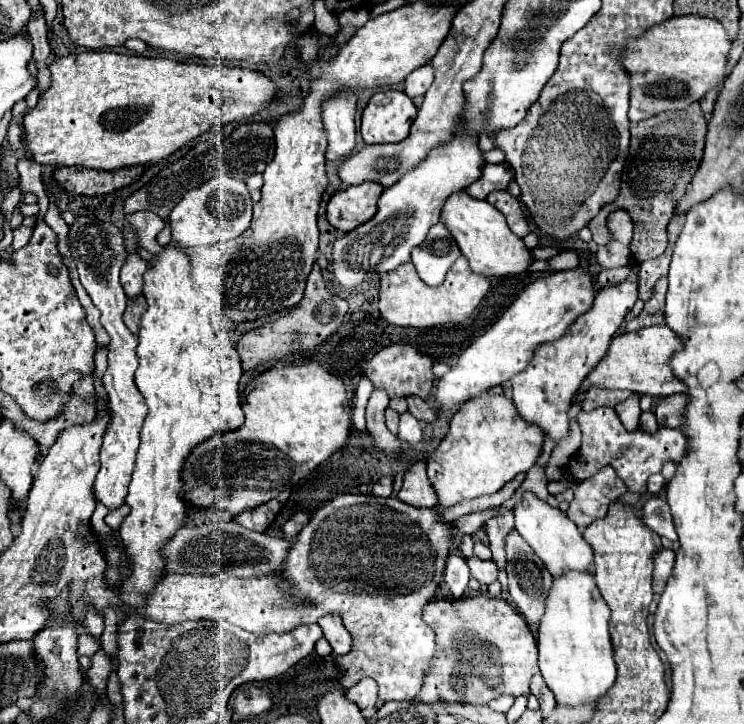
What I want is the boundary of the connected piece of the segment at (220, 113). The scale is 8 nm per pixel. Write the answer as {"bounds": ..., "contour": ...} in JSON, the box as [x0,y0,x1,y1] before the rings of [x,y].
{"bounds":[24,50,276,196],"contour":[[[88,50],[56,58],[50,66],[50,86],[42,92],[38,104],[24,114],[26,146],[34,162],[50,166],[84,166],[84,168],[56,168],[54,182],[72,196],[98,196],[120,190],[144,172],[138,164],[156,162],[212,126],[242,122],[262,110],[274,96],[276,86],[256,70],[228,68],[224,64],[202,66],[182,64],[166,58],[128,56],[116,52]]]}

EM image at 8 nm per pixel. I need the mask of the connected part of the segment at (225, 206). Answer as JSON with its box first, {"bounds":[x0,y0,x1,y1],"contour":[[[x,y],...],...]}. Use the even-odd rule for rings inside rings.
{"bounds":[168,174,252,248],"contour":[[[214,174],[210,182],[190,190],[174,206],[168,224],[172,230],[172,242],[176,246],[194,248],[194,246],[212,246],[218,242],[238,238],[250,226],[250,220],[252,220],[252,202],[246,184],[226,174]]]}

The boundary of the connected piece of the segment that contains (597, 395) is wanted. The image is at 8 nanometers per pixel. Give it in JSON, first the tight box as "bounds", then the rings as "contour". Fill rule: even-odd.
{"bounds":[582,388,636,412],"contour":[[[590,388],[584,396],[584,402],[582,402],[582,410],[584,412],[592,412],[594,408],[598,406],[616,406],[618,402],[630,398],[630,396],[636,396],[634,392],[630,390],[604,390],[604,388]]]}

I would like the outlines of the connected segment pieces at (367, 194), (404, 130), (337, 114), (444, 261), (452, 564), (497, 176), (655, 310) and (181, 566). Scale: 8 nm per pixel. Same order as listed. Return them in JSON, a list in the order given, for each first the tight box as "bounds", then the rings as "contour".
[{"bounds":[326,182,384,232],"contour":[[[362,182],[334,192],[326,210],[328,222],[340,232],[350,232],[368,222],[376,214],[376,202],[382,190],[384,188],[374,182]]]},{"bounds":[362,90,418,144],"contour":[[[398,90],[378,92],[362,112],[362,138],[366,144],[402,142],[416,118],[418,108]]]},{"bounds":[322,98,356,162],"contour":[[[334,98],[334,102],[326,102],[322,122],[328,132],[326,158],[330,162],[340,162],[348,158],[354,148],[356,140],[354,112],[356,112],[356,98]]]},{"bounds":[412,222,460,286],"contour":[[[438,222],[430,228],[422,246],[412,250],[412,264],[416,266],[418,276],[428,286],[440,286],[446,278],[448,268],[456,262],[460,250],[452,238],[452,234]]]},{"bounds":[444,554,470,600],"contour":[[[450,554],[448,556],[444,580],[450,586],[452,598],[460,600],[466,586],[468,586],[468,580],[470,580],[470,570],[468,570],[468,564],[466,564],[464,556],[460,556],[460,554]]]},{"bounds":[466,162,512,198],"contour":[[[502,162],[502,164],[484,164],[482,166],[482,176],[472,182],[466,192],[474,198],[486,198],[490,192],[494,190],[506,190],[508,182],[512,180],[512,166],[508,162]]]},{"bounds":[626,276,666,332],"contour":[[[662,276],[652,292],[652,298],[644,302],[644,310],[626,324],[626,332],[636,332],[640,328],[646,326],[654,326],[654,324],[664,324],[664,298],[666,298],[666,276]]]},{"bounds":[166,520,290,576],"contour":[[[236,520],[216,522],[208,526],[184,526],[166,544],[166,570],[178,574],[218,574],[228,572],[234,576],[254,576],[254,574],[276,574],[286,558],[290,542],[242,528]]]}]

